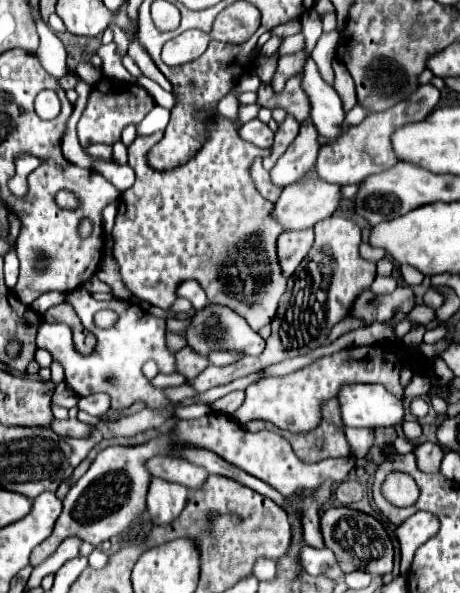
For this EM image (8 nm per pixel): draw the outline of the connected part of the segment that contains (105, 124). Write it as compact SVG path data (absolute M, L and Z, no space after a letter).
M104 77L100 83L92 87L92 93L88 97L88 105L82 113L82 119L78 121L78 139L82 147L88 147L92 143L108 143L114 145L120 141L122 129L126 125L138 125L154 107L154 99L148 95L144 87L138 83L124 83L124 81L110 81Z

